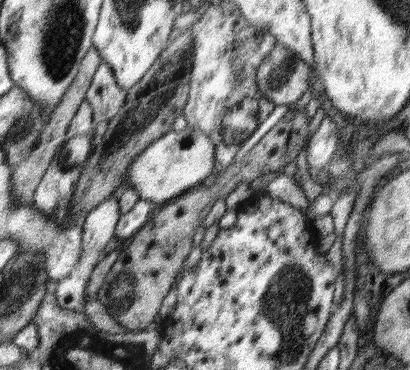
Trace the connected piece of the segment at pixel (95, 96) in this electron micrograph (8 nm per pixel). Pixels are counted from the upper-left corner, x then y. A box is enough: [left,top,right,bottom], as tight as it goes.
[85,62,127,125]

